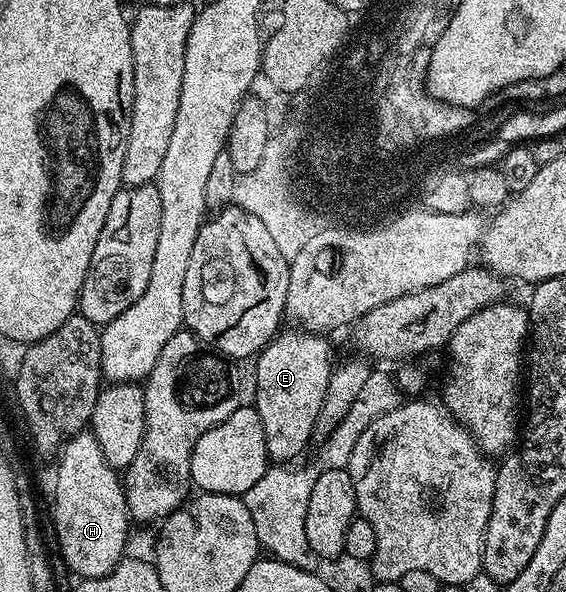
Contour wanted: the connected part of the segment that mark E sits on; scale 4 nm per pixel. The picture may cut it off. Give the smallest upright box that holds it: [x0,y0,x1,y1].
[255,328,333,464]

